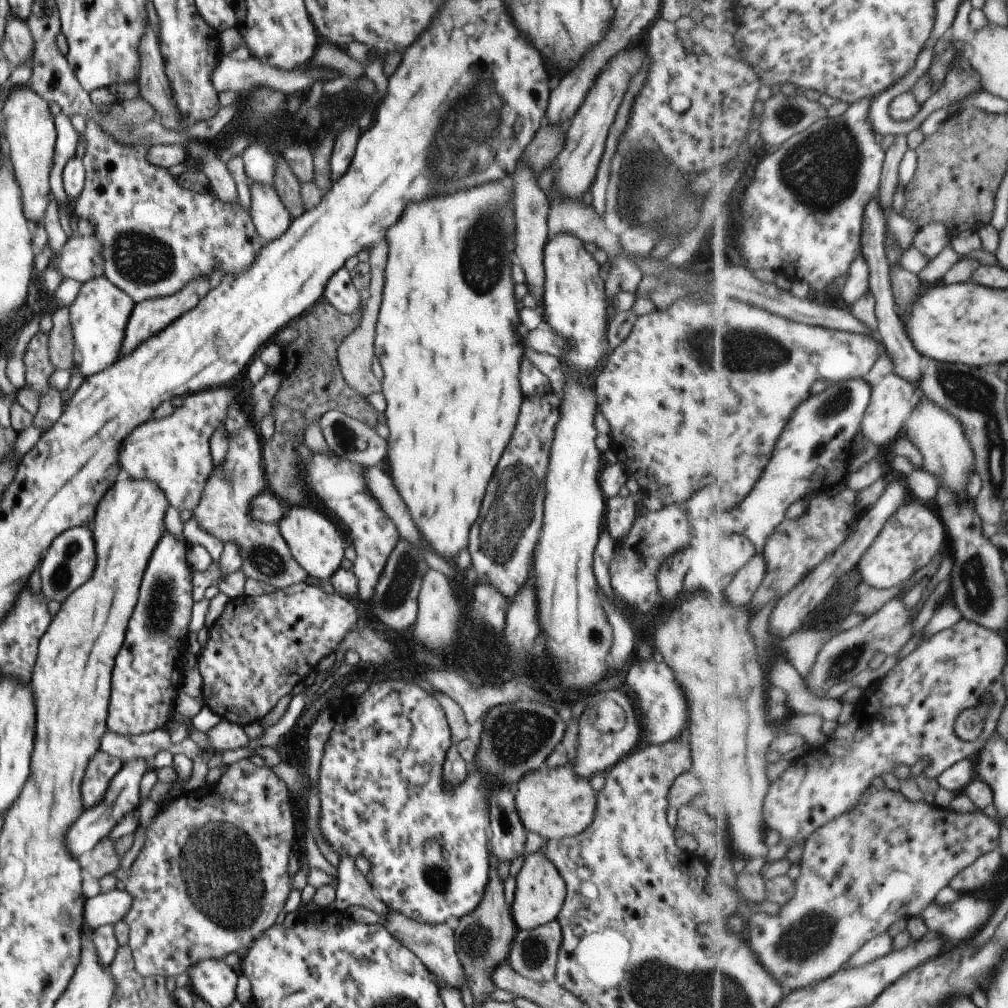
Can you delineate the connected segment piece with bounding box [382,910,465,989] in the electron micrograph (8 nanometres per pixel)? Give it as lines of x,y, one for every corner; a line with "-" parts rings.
388,910
386,918
383,919
384,928
400,941
402,946
412,951
424,963
430,974
434,974
442,984
448,988
462,988
464,986
465,970
458,960
455,930
444,924
422,924
418,920
410,920
394,910

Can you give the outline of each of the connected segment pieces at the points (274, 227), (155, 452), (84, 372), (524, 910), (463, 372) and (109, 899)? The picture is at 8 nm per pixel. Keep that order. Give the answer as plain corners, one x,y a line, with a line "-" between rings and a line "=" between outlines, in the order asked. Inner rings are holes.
252,180
249,182
249,187
252,222
258,236
264,240
265,244
270,243
288,230
294,218
280,200
274,185
268,186
=
216,386
185,395
184,402
166,418
148,418
132,430
118,450
118,464
134,478
148,478
158,484
170,506
176,510
194,510
202,500
202,490
212,472
210,439
219,425
225,426
230,406
240,406
240,392
235,388
=
104,275
82,283
82,288
70,308
70,324
74,336
74,366
71,374
78,372
86,380
114,364
122,352
122,340
128,319
136,302
124,290
114,286
=
544,850
530,854
515,877
516,888
511,914
518,930
532,930
556,919
565,901
567,888
562,875
546,858
=
494,180
492,184
480,184
478,188
454,192
448,196
438,196
432,200
426,200
422,204
410,204
406,212
402,214
402,220
394,224
394,228
388,230
386,238
390,244
388,252
388,266
386,266
385,285
381,307
378,314
375,329
374,352
382,364
384,380
382,380
382,396
386,398
386,424
388,424
388,466
392,482
404,500
412,522
416,522
418,532
422,534
422,540
428,544
432,552
442,556
444,560
456,558
466,546
468,546
468,534
472,524
476,522
480,514
480,504
486,494
486,486
490,478
494,476
494,468
498,460
502,458
508,440
512,436
518,408
522,400
520,384
518,384
518,368
522,358
522,346
516,340
516,324
518,324
518,308
514,302
514,284
510,278
510,262
508,262
508,250
516,250
514,242
514,192
511,182
506,180
=
114,889
86,898
83,910
83,922
90,928
117,923
132,908
132,896
125,890

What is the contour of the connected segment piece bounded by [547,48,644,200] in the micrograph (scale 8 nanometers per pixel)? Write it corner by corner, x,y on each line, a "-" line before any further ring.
636,48
636,50
626,50
616,54
610,62
608,68
604,68
604,72
600,72
600,76
596,78
594,86
590,88
588,96
584,98
578,114
572,120
572,126
566,134
566,142
562,152
556,156
554,160
554,180
552,180
552,192
547,197
552,200
556,198
580,198
586,190
590,189
592,182
596,178
598,162
602,158
604,152
604,142
606,136
610,132
610,126
614,122
616,110
622,102
622,96
629,88
630,74
638,72
644,60
644,50

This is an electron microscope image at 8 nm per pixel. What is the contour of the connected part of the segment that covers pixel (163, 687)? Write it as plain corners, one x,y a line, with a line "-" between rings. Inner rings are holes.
165,531
150,556
139,588
136,608
126,629
124,646
116,656
112,672
112,688
107,712
106,730
120,736
138,736
164,729
174,714
174,698
180,690
180,680
186,669
186,642
195,601
192,596
192,576
195,571
186,558
187,542

